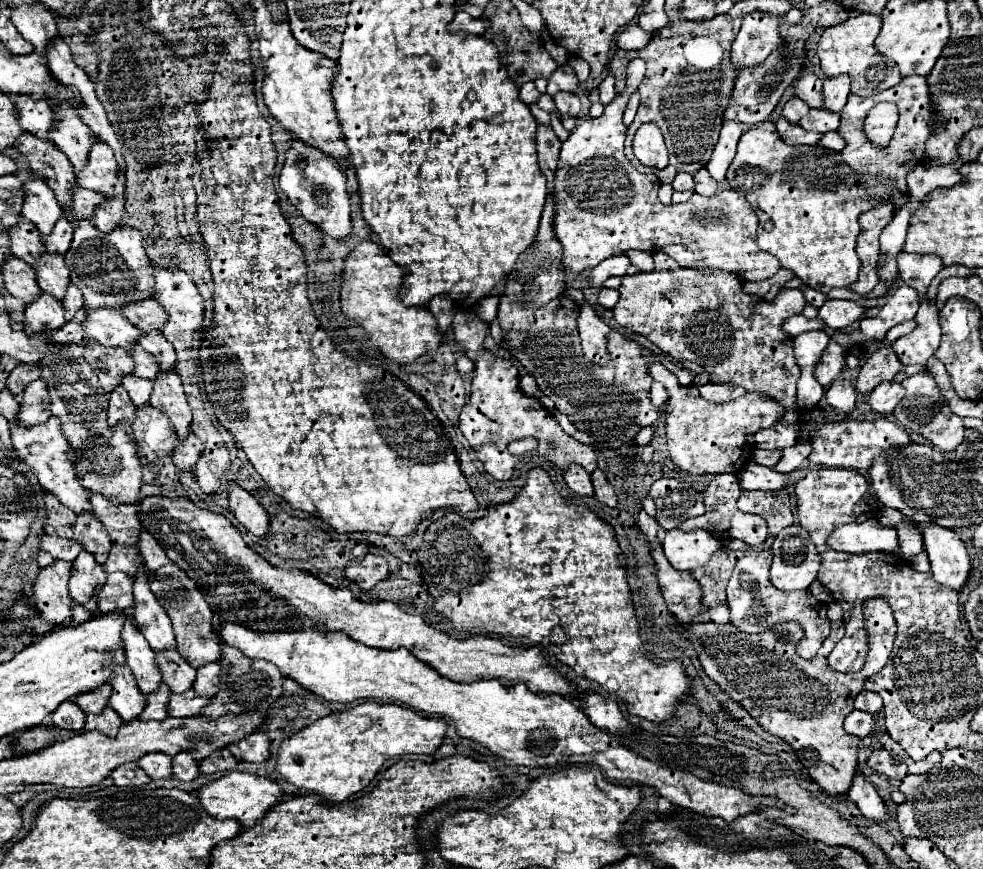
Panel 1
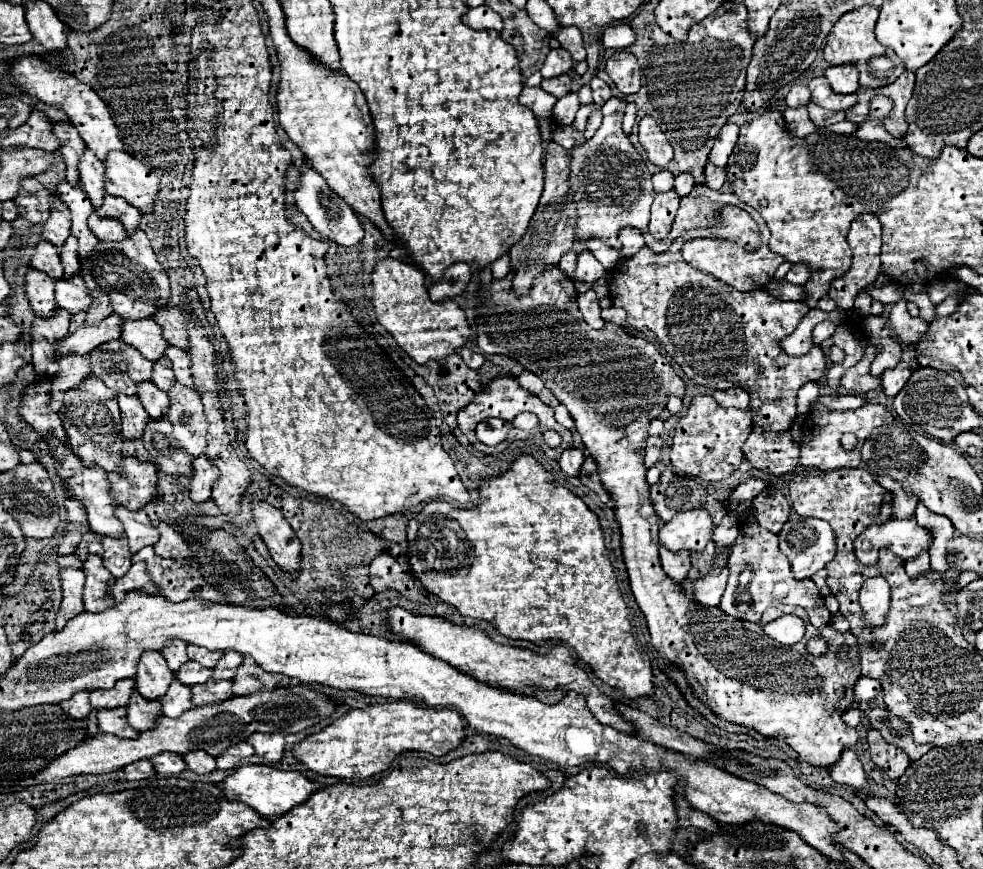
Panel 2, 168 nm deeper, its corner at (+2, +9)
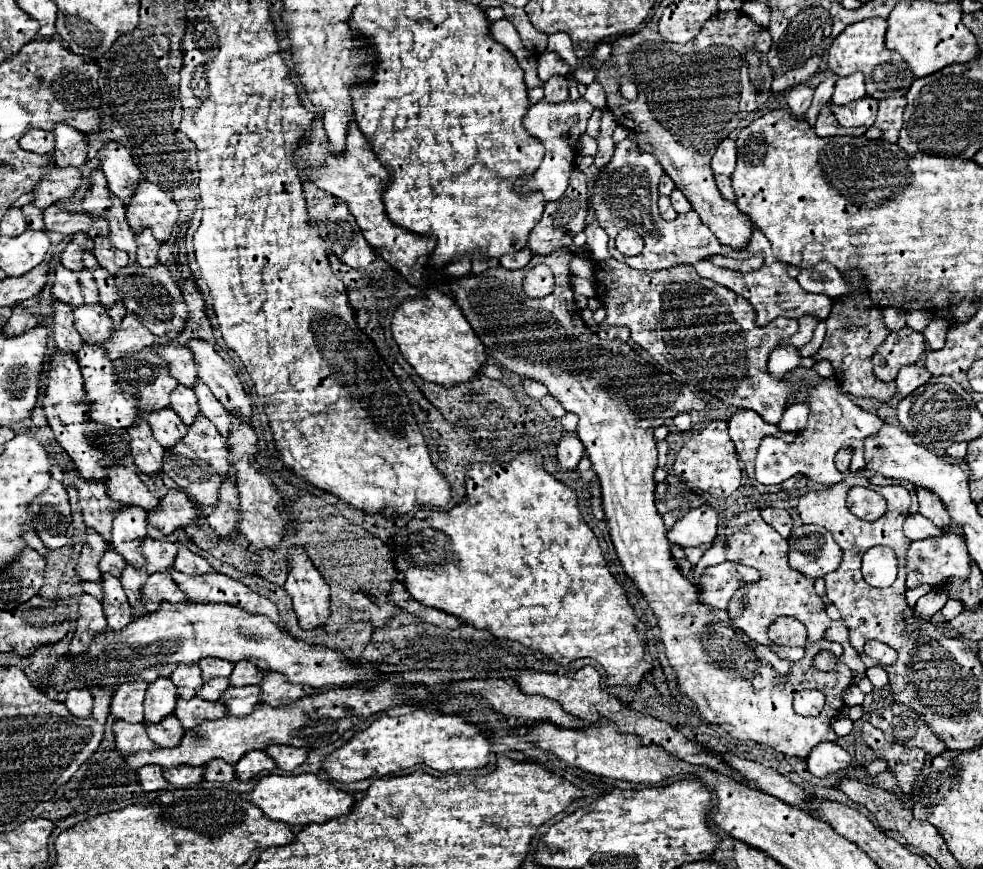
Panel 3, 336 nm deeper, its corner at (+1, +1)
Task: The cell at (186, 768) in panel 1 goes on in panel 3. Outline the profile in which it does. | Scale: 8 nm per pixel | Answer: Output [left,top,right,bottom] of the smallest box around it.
[203,760,235,782]

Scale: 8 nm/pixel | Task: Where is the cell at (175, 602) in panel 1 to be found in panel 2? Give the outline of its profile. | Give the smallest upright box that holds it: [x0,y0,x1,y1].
[188,646,222,668]

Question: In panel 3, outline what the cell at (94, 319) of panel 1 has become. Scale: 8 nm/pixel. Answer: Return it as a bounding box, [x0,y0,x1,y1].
[149,344,197,388]

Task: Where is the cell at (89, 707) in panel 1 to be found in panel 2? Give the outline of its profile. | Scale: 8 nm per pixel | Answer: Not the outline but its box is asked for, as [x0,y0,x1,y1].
[90,678,136,708]

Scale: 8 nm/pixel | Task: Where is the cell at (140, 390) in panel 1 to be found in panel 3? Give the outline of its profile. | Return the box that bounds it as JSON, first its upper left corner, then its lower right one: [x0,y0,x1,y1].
[149,408,187,448]

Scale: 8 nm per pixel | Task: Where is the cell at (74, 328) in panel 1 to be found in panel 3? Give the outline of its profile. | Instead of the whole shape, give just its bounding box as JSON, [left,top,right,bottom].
[83,252,125,328]

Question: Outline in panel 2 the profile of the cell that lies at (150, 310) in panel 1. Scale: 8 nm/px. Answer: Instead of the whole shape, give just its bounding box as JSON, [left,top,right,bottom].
[152,308,190,352]

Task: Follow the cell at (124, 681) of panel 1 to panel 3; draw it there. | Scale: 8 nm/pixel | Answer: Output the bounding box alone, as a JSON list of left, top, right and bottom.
[143,716,183,748]

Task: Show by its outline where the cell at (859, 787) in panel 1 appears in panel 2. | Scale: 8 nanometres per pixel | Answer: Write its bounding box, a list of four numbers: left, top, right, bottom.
[826,748,868,790]

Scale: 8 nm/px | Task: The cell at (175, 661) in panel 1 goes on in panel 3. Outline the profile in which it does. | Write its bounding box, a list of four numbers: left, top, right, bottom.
[197,678,229,702]

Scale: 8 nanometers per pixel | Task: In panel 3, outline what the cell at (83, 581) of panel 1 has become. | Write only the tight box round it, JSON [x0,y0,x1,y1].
[101,572,133,630]

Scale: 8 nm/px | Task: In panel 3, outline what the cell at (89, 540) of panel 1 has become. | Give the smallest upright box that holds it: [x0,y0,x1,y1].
[119,564,147,614]

